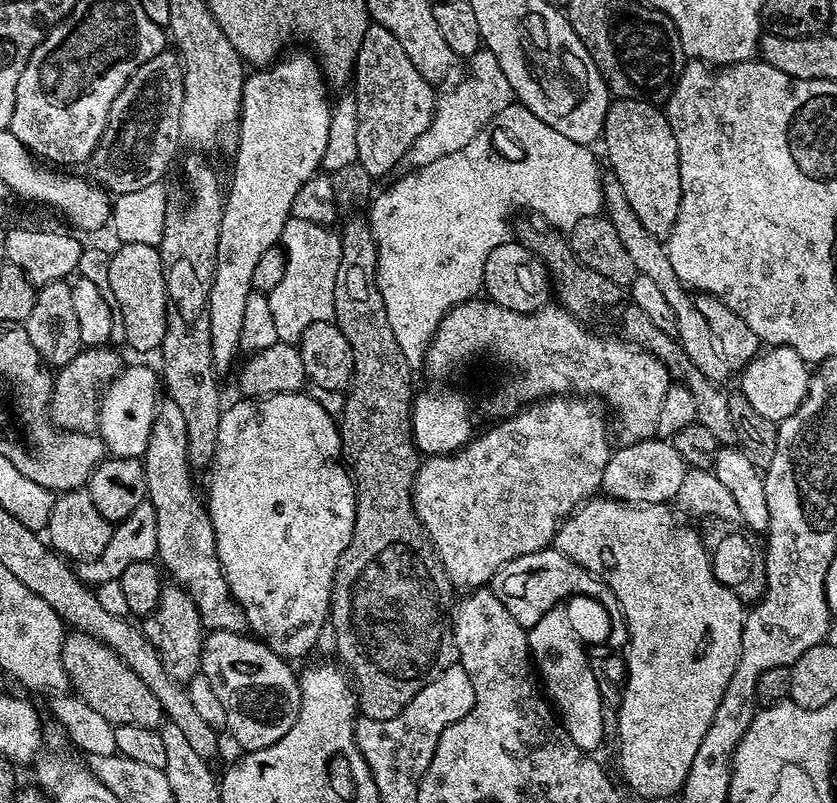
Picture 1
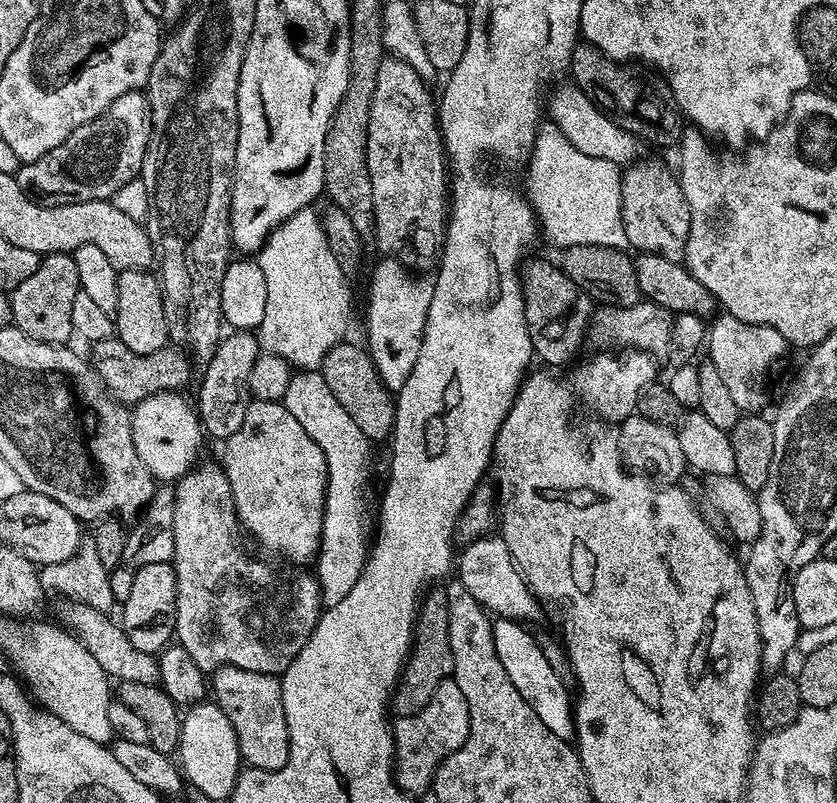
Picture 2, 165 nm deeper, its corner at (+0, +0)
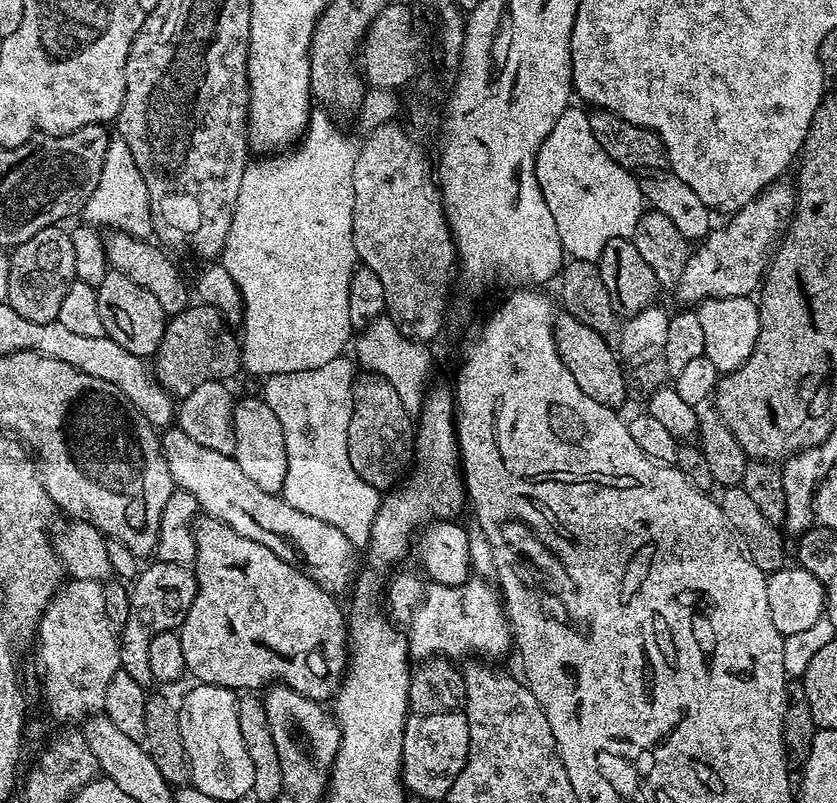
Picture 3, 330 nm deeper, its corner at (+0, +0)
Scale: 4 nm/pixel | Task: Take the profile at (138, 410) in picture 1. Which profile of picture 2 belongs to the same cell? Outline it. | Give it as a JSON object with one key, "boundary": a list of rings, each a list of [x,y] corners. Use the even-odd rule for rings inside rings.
{"boundary":[[[159,392],[142,398],[131,409],[134,450],[142,458],[142,466],[150,470],[157,482],[175,482],[197,463],[196,455],[206,441],[206,433],[200,426],[196,409],[180,392]]]}

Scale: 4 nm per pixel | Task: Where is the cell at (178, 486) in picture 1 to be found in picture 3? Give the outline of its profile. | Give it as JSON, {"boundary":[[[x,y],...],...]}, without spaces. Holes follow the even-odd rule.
{"boundary":[[[201,515],[195,521],[194,531],[196,593],[178,629],[187,675],[201,684],[233,690],[260,690],[279,682],[311,700],[331,701],[348,659],[348,625],[345,609],[340,609],[336,601],[339,599],[311,580],[303,568],[278,558],[278,554],[259,542],[242,538],[238,530],[230,530],[230,526],[212,516]]]}

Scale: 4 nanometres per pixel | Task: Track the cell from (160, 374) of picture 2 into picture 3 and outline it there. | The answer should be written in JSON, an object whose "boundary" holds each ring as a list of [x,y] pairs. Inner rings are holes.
{"boundary":[[[203,302],[189,303],[186,310],[167,321],[160,349],[154,357],[156,381],[173,398],[188,396],[202,382],[231,381],[231,376],[242,368],[242,344],[237,333],[235,336],[231,331],[235,332],[217,308]]]}

